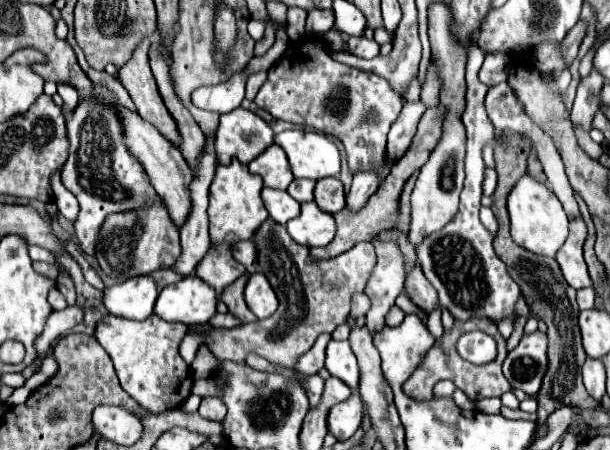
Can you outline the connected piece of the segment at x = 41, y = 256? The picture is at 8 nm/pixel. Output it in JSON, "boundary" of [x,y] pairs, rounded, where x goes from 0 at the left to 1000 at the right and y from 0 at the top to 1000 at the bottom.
{"boundary":[[[46,547],[46,564],[49,564],[52,578],[69,578],[69,582],[79,582],[79,578],[82,578],[82,582],[89,582],[89,587],[95,591],[95,600],[102,600],[98,587],[92,582],[92,573],[89,573],[79,556],[72,556],[72,551],[66,551],[66,547]]]}

